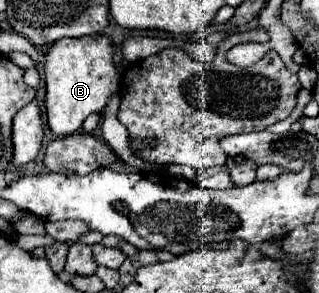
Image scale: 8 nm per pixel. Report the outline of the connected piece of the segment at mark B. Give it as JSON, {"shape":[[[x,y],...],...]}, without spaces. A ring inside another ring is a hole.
{"shape":[[[107,37],[59,39],[45,53],[45,109],[49,129],[57,137],[73,135],[91,113],[101,113],[117,89],[119,73],[113,65],[113,47]]]}

